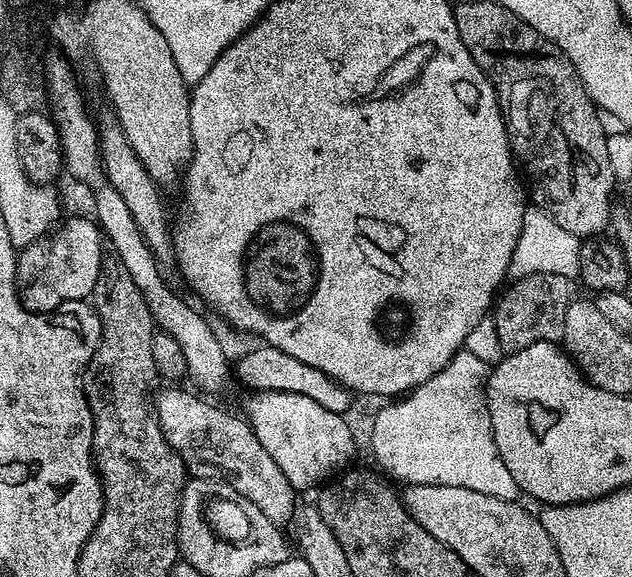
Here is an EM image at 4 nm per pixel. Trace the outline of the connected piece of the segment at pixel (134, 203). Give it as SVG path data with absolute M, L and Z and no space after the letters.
M109 118L105 122L102 121L98 138L100 140L101 162L106 178L112 187L119 192L119 196L122 196L126 201L131 216L135 218L136 226L157 260L157 265L167 270L169 266L172 267L176 263L176 254L173 246L171 222L167 220L167 212L159 196L161 192L157 183L147 172L145 165L139 160L134 149L131 148L130 142L127 141L125 133L114 119Z

